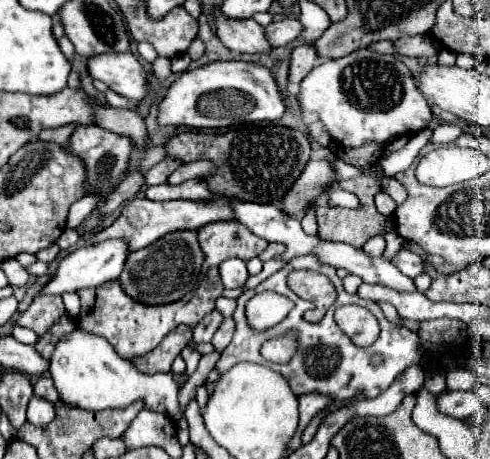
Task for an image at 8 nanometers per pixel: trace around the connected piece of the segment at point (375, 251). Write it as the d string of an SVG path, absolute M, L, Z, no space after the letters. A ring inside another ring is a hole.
M376 235L376 237L372 237L370 241L366 241L366 245L362 247L362 251L364 251L366 255L370 255L370 257L380 257L380 255L384 253L384 247L386 247L384 237L382 237L382 235Z

